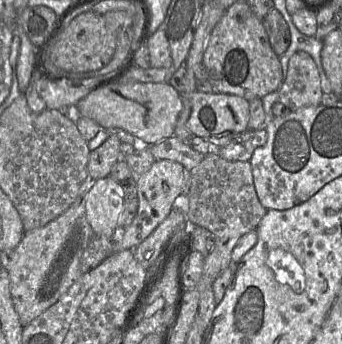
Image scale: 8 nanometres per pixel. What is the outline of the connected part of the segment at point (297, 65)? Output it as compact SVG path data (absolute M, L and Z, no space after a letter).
M297 51L291 56L278 94L278 101L291 111L321 104L323 91L320 75L307 52Z

